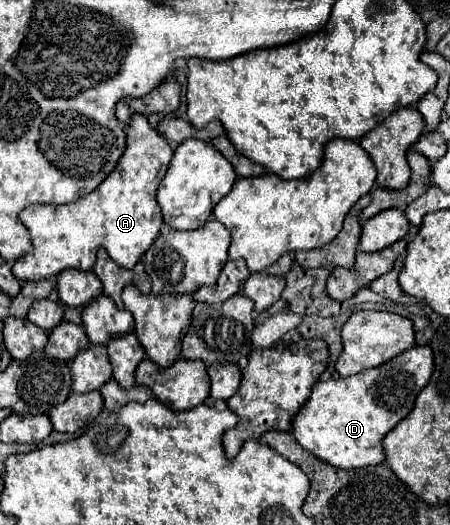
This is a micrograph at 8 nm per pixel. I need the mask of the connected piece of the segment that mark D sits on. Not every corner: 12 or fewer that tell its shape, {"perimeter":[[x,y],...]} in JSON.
{"perimeter":[[431,348],[321,380],[293,436],[335,468],[385,462]]}

